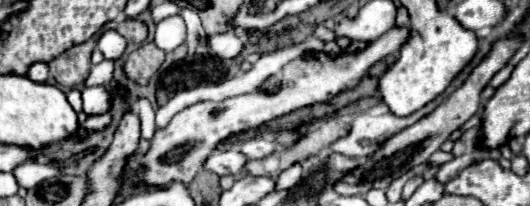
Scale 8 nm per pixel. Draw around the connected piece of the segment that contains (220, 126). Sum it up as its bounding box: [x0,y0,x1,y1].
[126,26,408,186]

